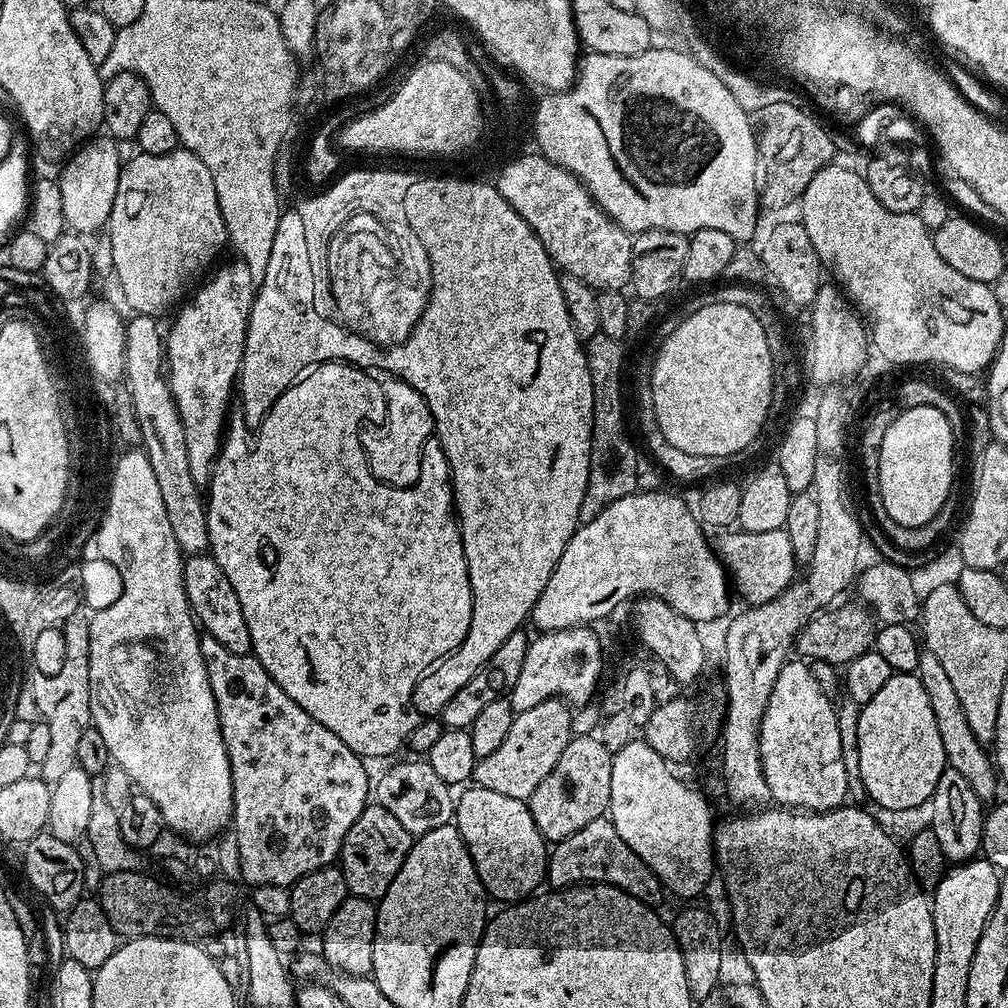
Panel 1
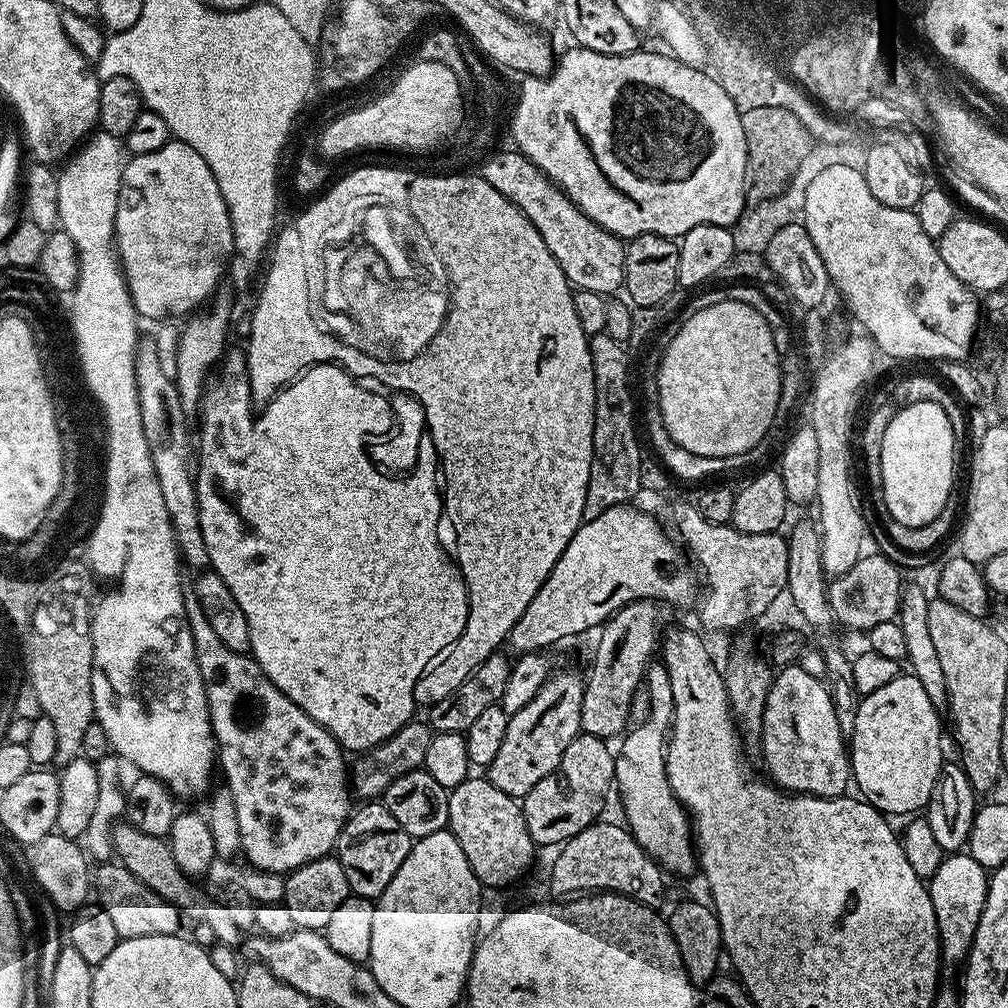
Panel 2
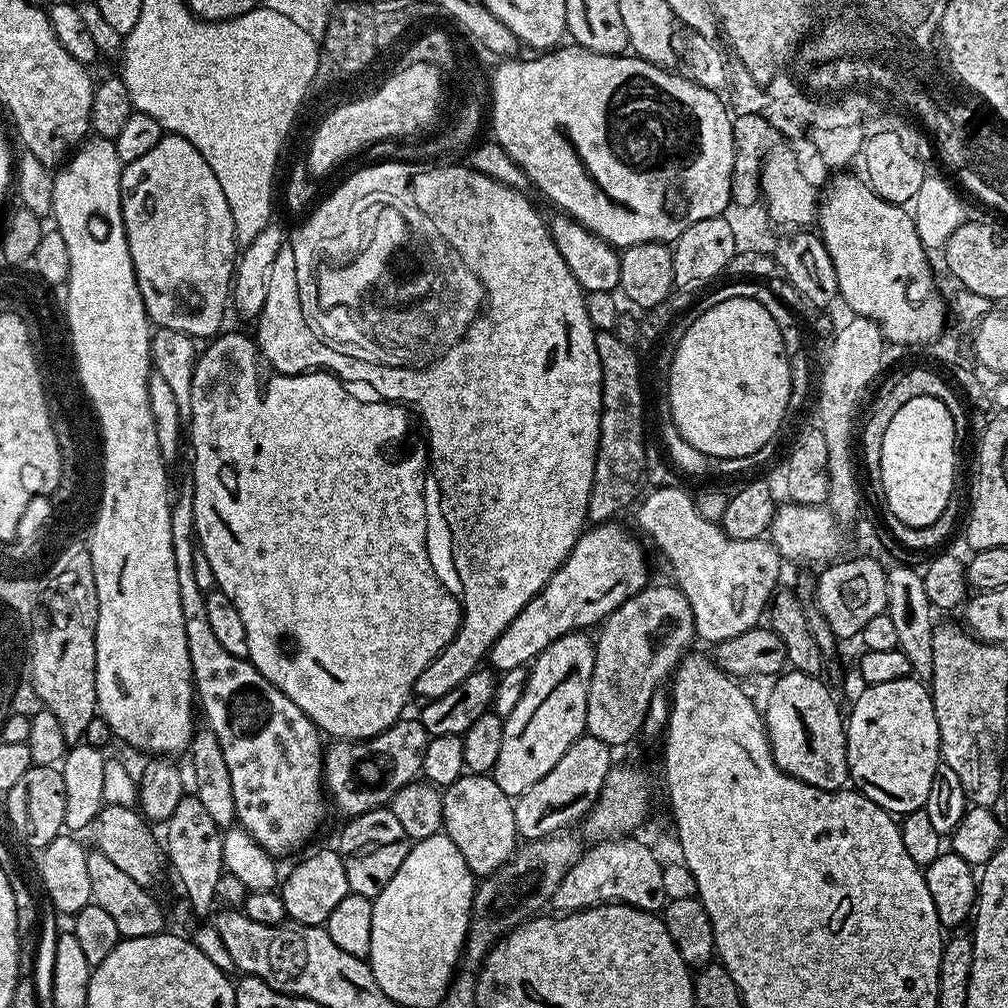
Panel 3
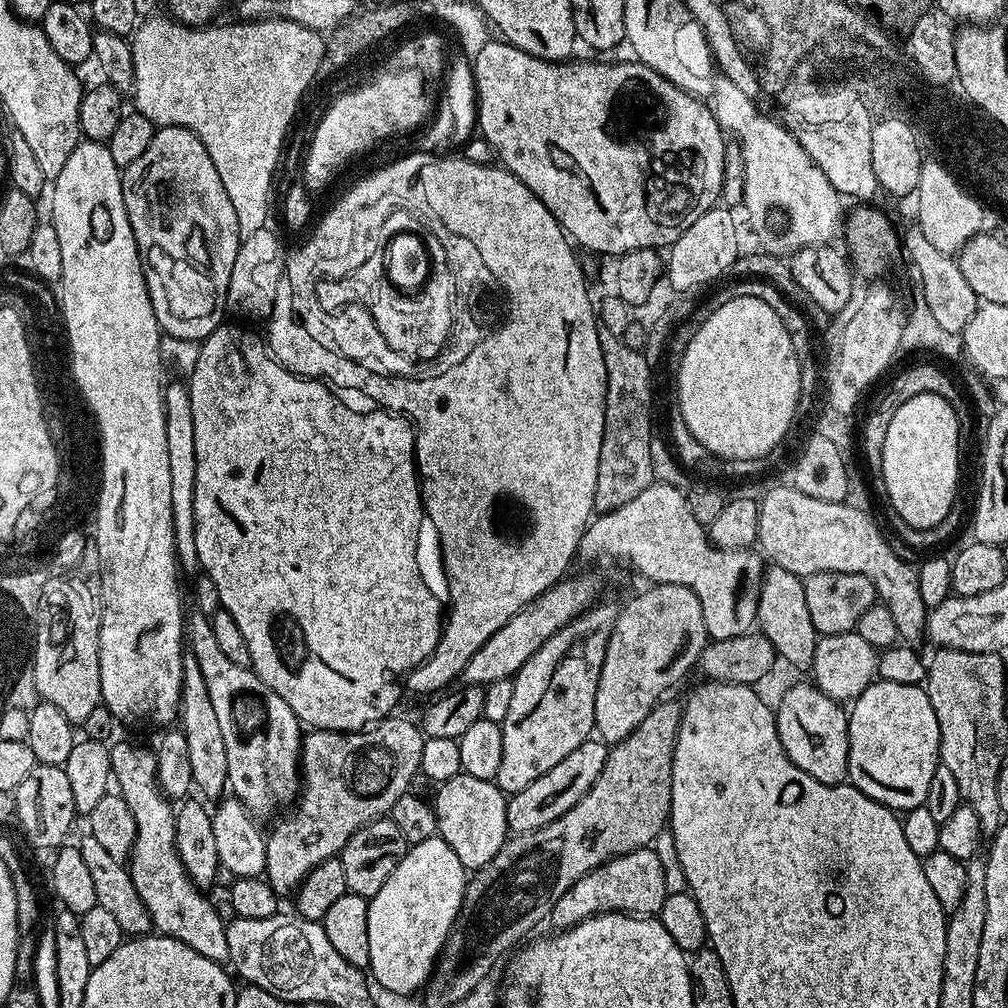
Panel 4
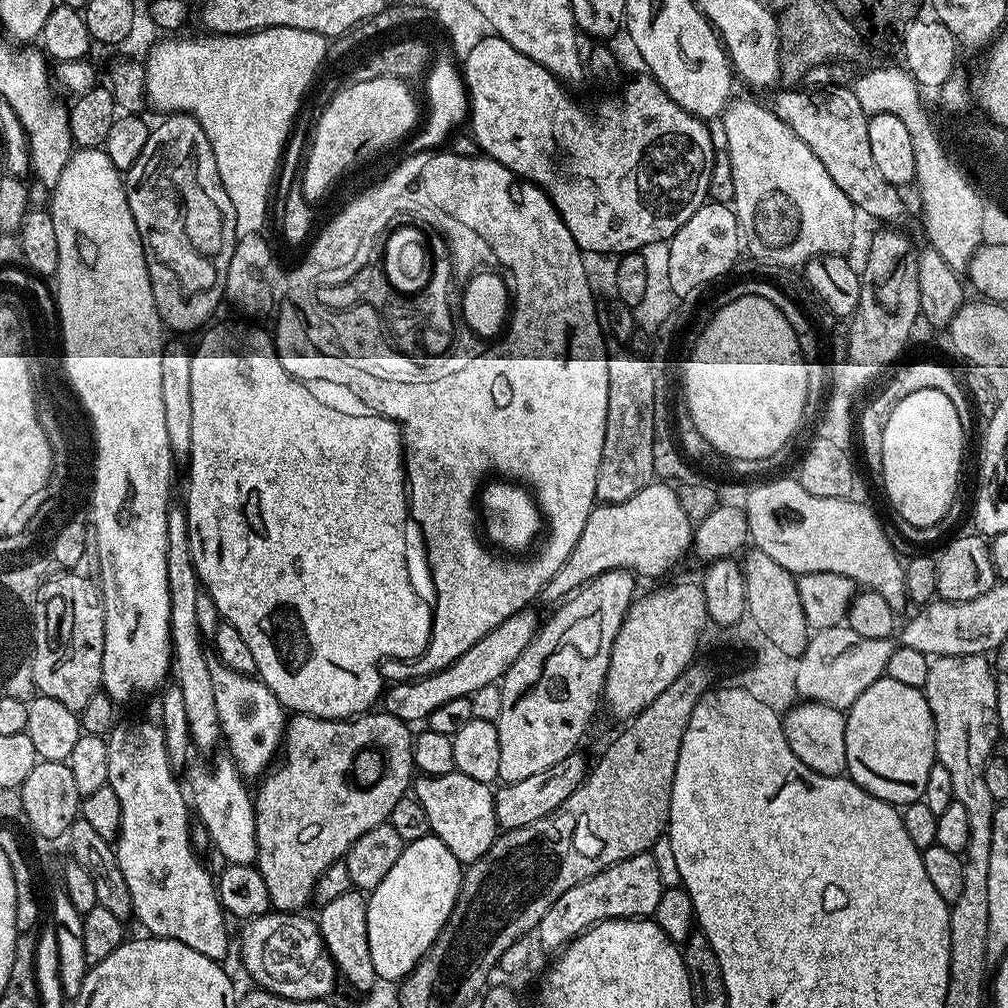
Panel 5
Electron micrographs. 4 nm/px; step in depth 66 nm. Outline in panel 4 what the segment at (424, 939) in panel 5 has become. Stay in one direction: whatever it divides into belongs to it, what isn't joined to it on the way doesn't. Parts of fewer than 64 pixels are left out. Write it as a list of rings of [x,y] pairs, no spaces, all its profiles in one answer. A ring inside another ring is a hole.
[[[439,835],[426,838],[426,842],[418,842],[409,847],[407,854],[394,866],[390,878],[386,878],[382,890],[368,900],[368,937],[370,938],[370,958],[368,968],[370,976],[377,985],[386,990],[394,990],[397,994],[411,996],[419,993],[428,979],[432,977],[440,951],[448,940],[450,930],[454,927],[456,917],[460,914],[466,869],[458,862],[458,854],[446,846]]]

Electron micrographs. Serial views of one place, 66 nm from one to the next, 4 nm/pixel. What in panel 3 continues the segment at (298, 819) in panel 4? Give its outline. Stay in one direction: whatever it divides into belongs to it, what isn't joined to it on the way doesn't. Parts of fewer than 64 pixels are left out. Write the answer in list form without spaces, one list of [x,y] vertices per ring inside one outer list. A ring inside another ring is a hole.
[[[401,718],[382,734],[369,740],[336,740],[327,745],[324,753],[324,782],[327,795],[336,803],[344,818],[361,816],[375,808],[383,808],[402,790],[402,786],[413,783],[421,775],[422,758],[429,742],[428,731],[420,725],[419,719]]]

